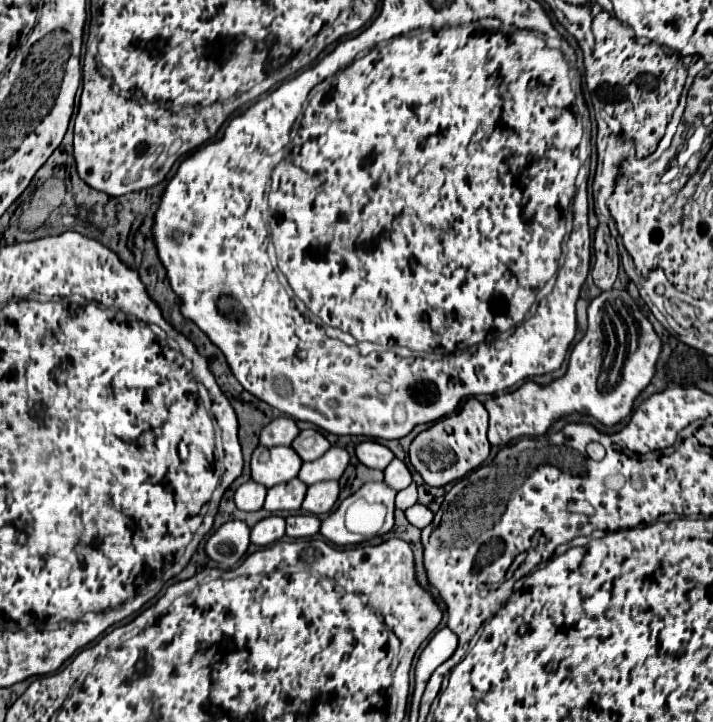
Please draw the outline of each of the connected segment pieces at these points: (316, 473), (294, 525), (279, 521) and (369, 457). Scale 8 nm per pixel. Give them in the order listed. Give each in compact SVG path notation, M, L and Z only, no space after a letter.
M330 447L320 459L312 462L303 462L302 469L298 473L298 479L306 485L318 483L318 481L332 481L340 479L342 471L346 469L350 461L350 455L342 447Z
M290 515L286 517L286 535L288 537L312 537L320 529L320 519L316 515Z
M270 515L262 521L258 521L250 531L250 541L260 547L276 543L282 537L284 537L284 517L280 517L280 515Z
M364 441L356 445L356 457L370 469L386 469L388 463L394 459L392 451L378 441Z

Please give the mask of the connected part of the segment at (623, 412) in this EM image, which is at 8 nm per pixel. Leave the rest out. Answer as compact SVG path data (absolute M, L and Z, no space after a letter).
M618 289L600 293L590 301L586 335L574 345L564 377L548 385L526 381L516 391L486 399L484 407L490 413L490 445L504 447L518 437L546 435L558 419L570 413L588 413L606 427L618 425L624 417L632 415L636 397L652 383L660 353L662 339L634 299Z

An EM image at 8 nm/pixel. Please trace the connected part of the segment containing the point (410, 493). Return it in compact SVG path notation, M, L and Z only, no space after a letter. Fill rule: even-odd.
M412 483L412 485L408 485L406 489L402 489L402 491L398 491L398 495L396 495L396 507L398 509L408 509L410 505L414 505L418 501L418 497L416 497L416 483Z

